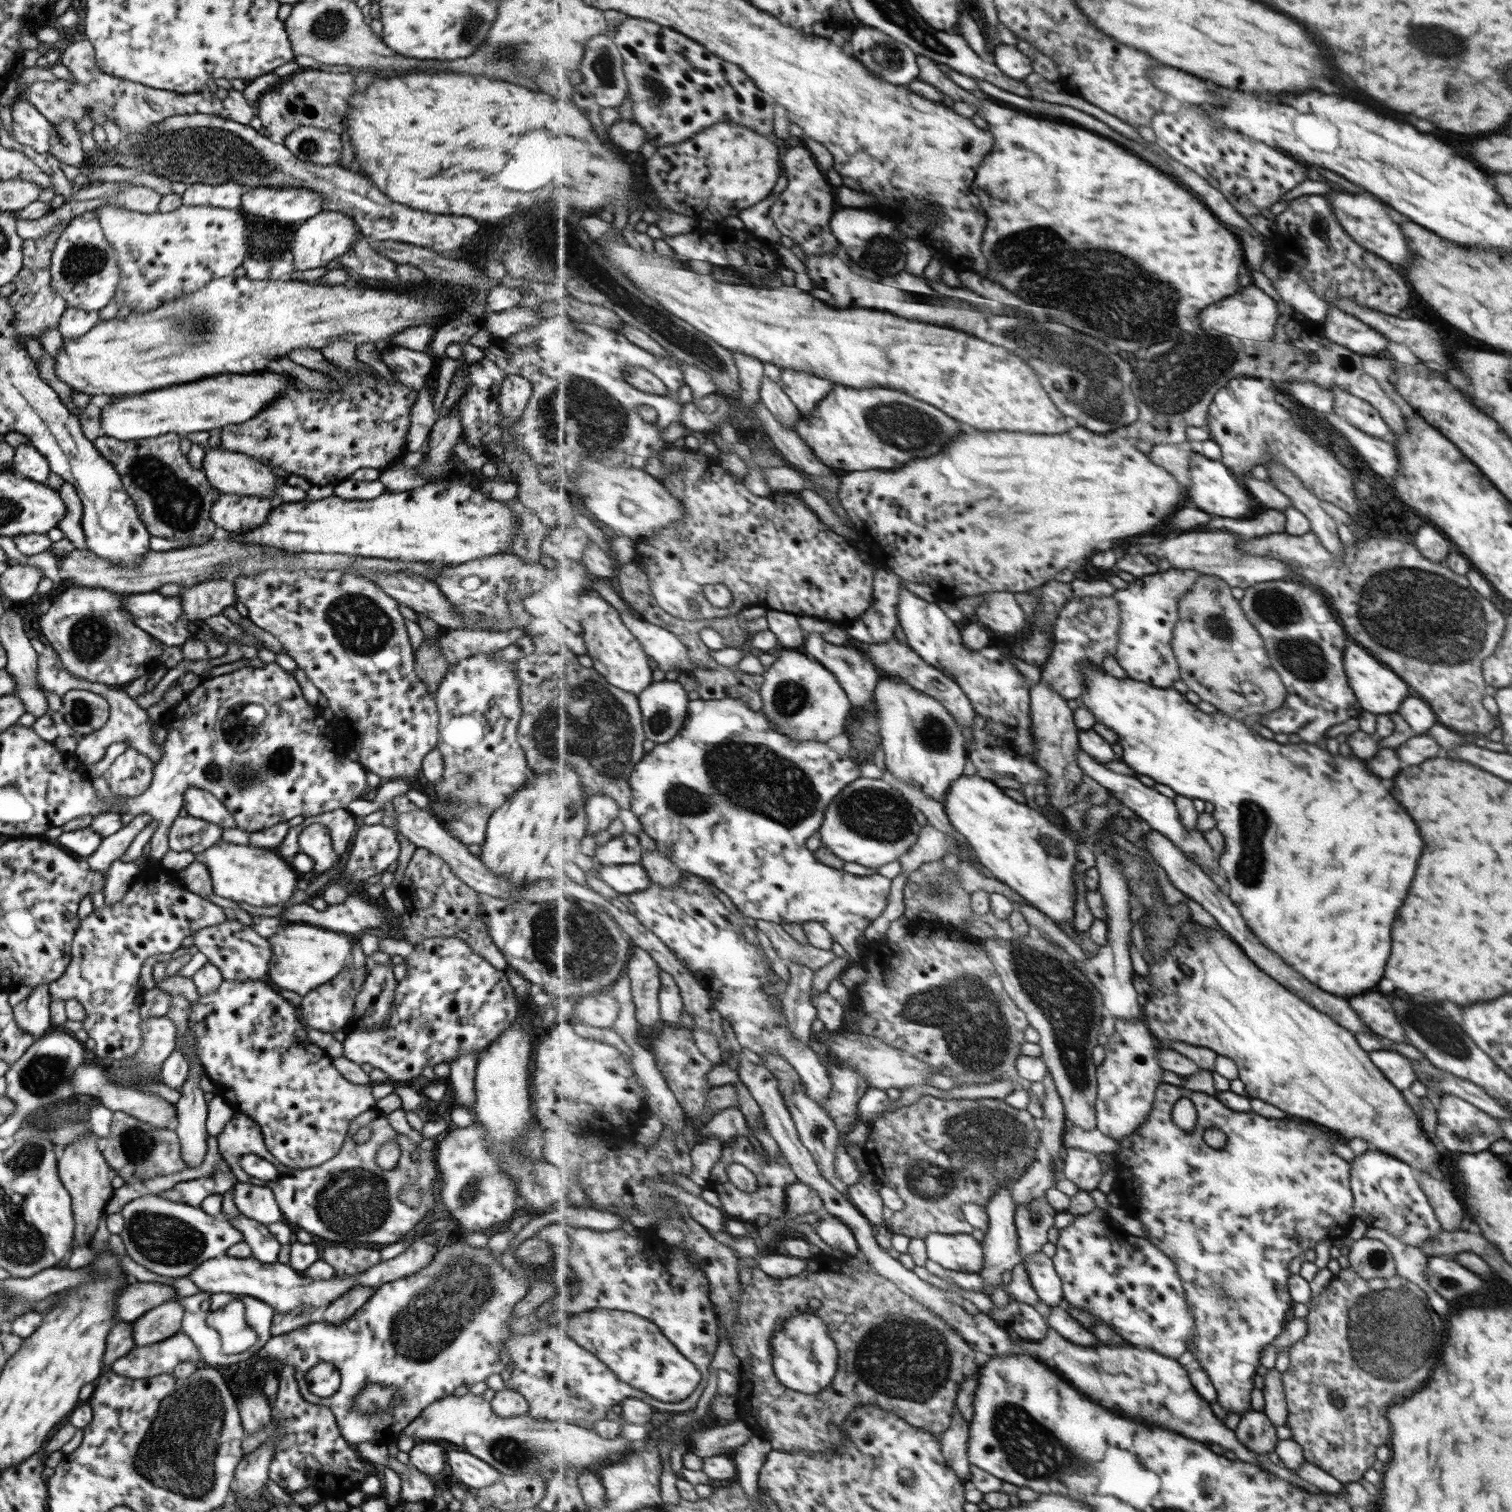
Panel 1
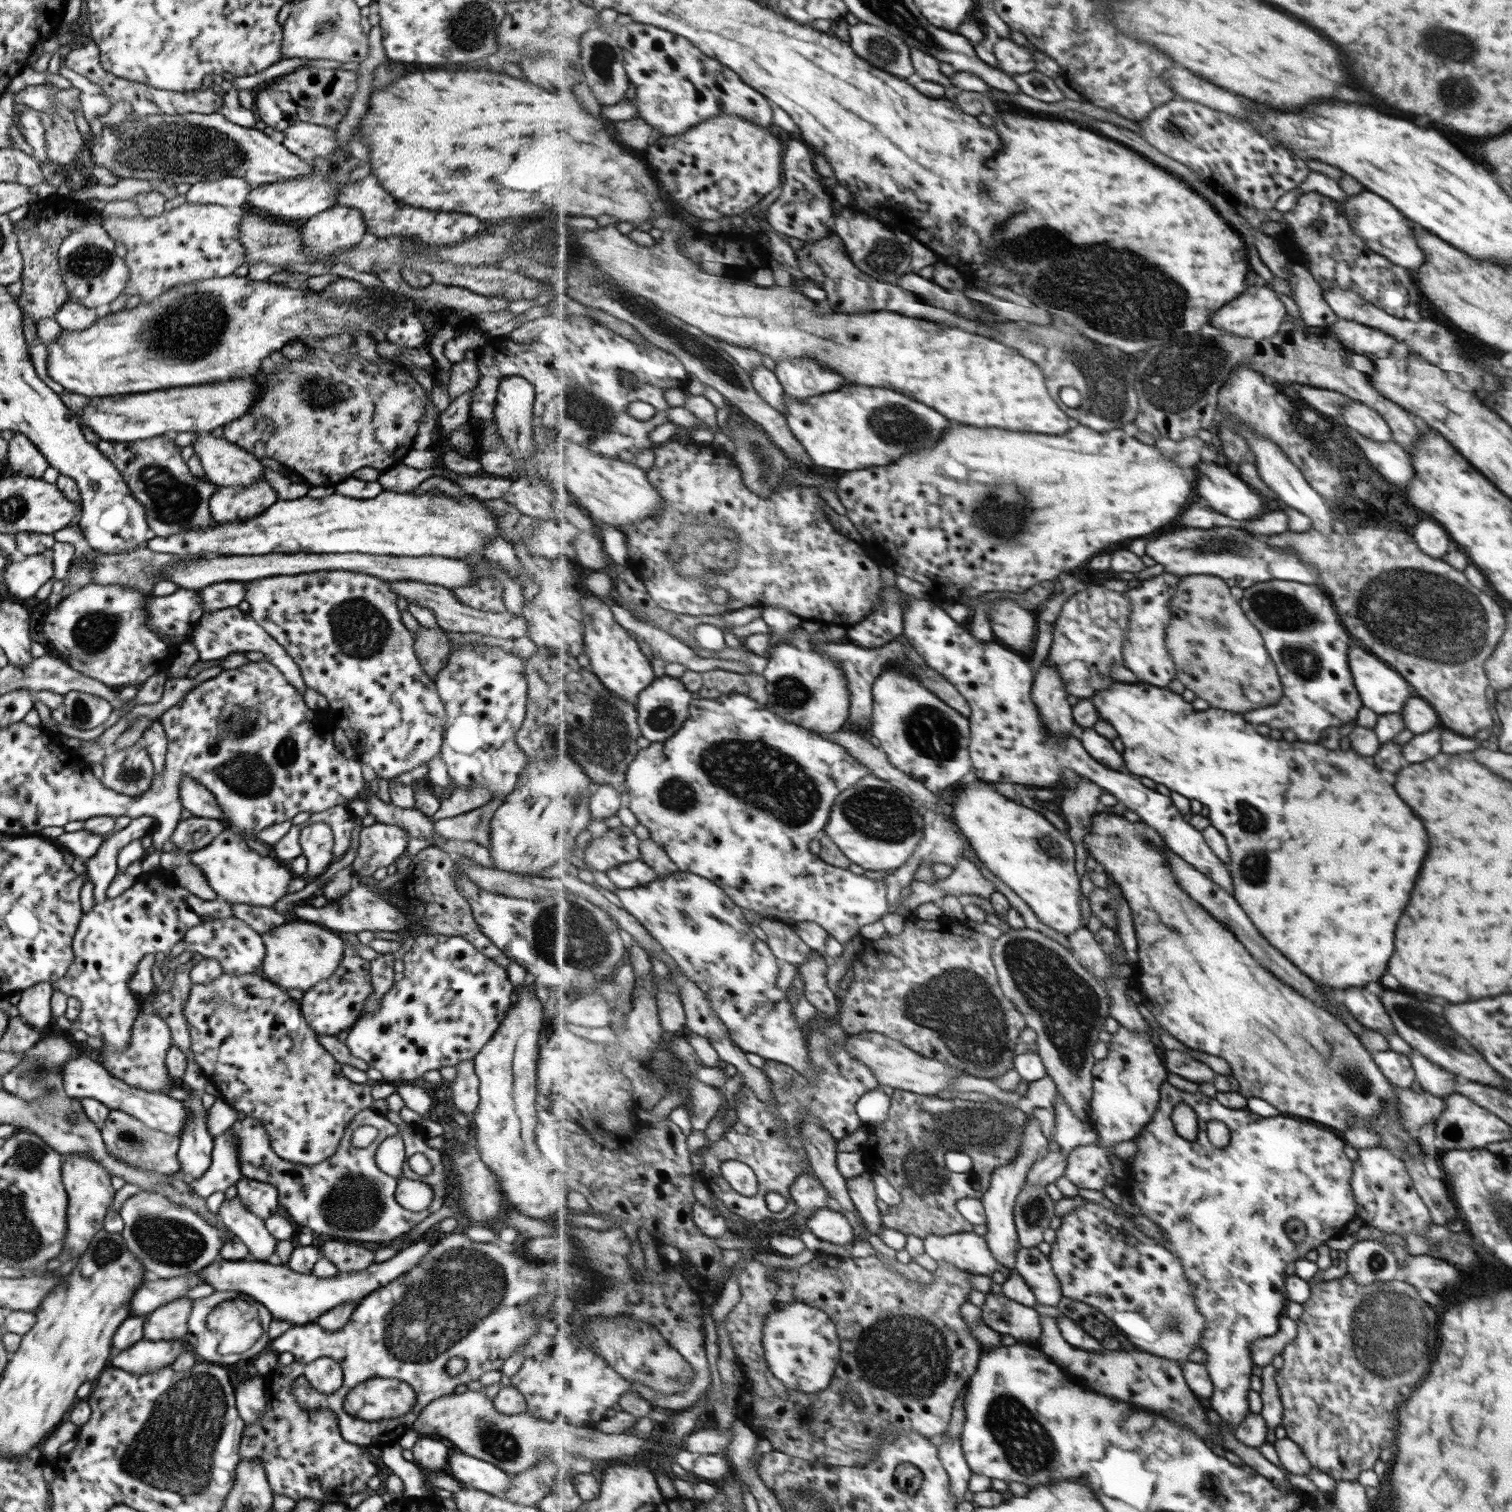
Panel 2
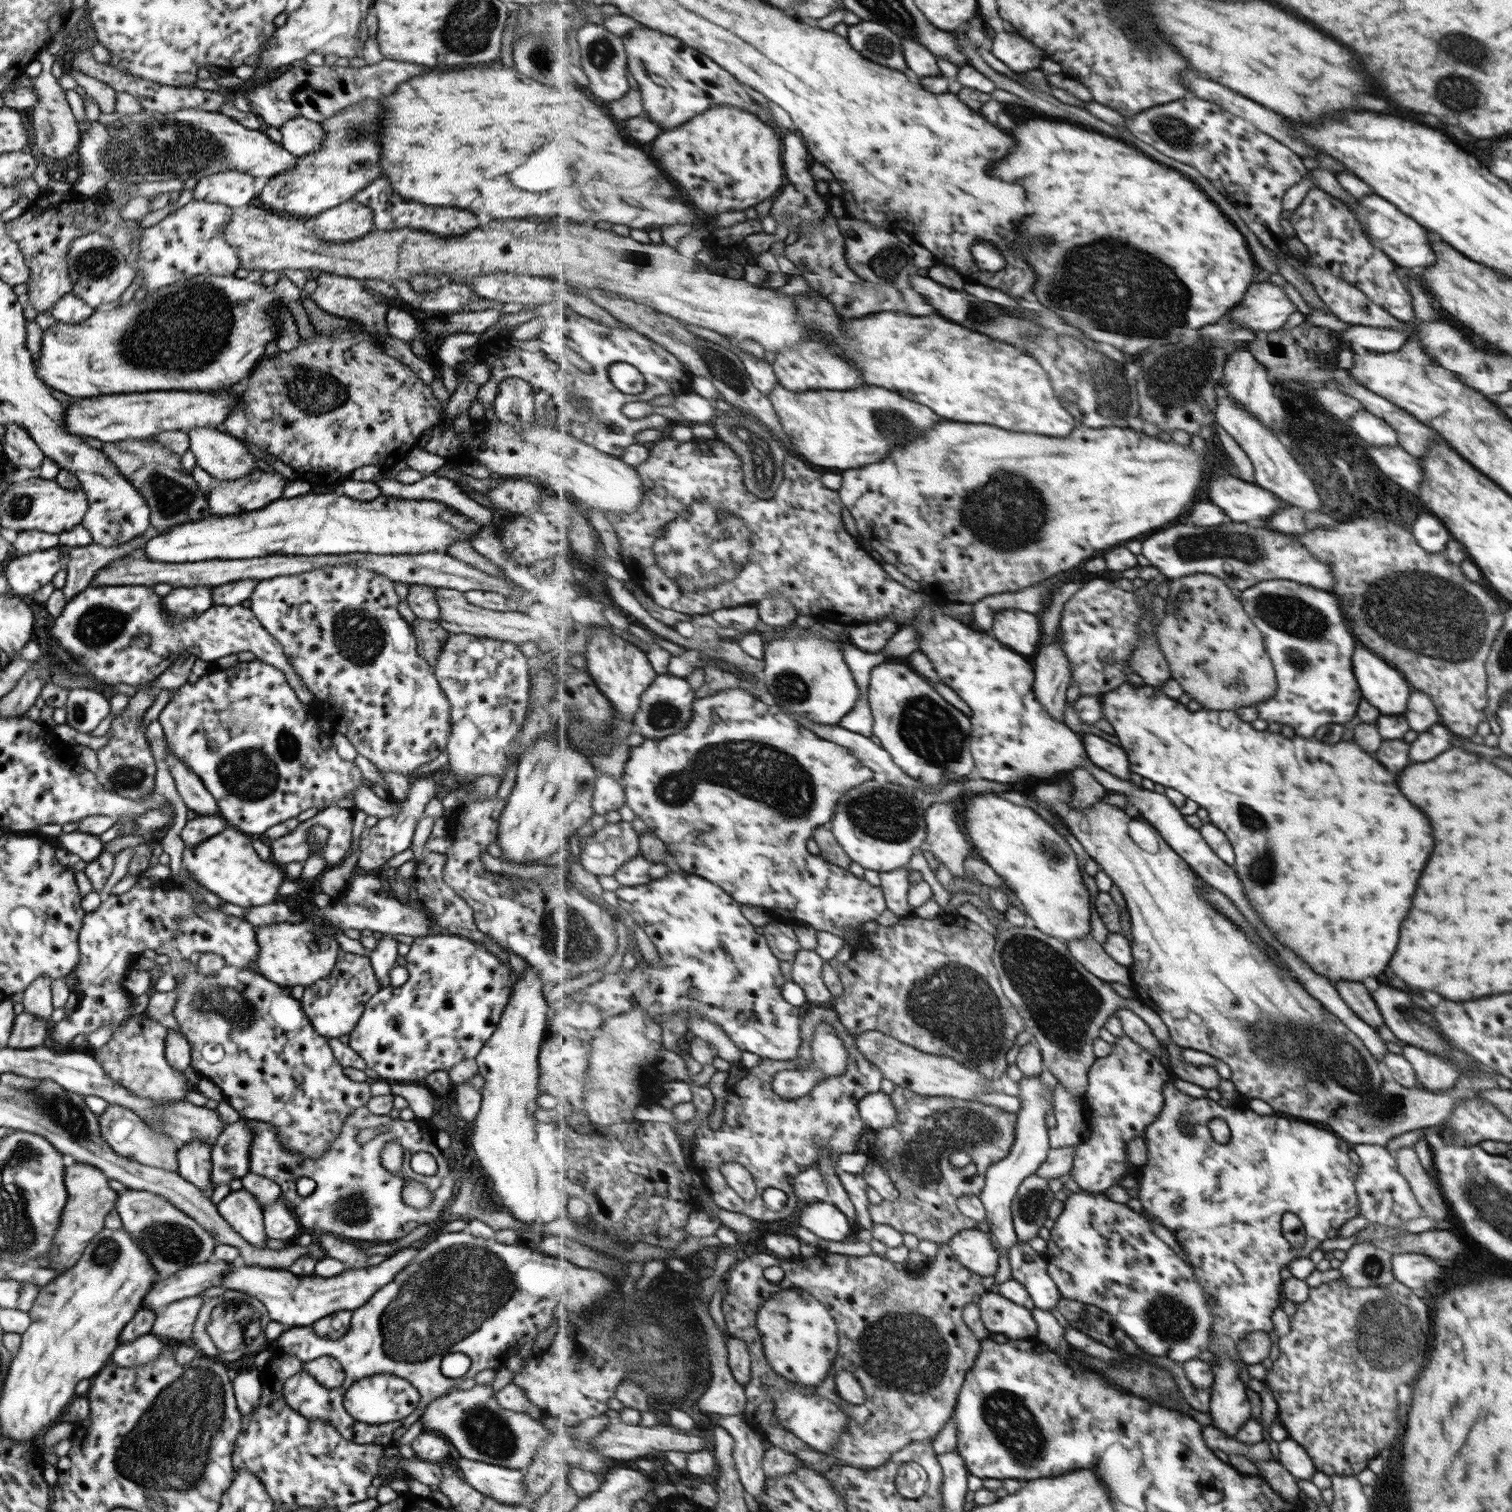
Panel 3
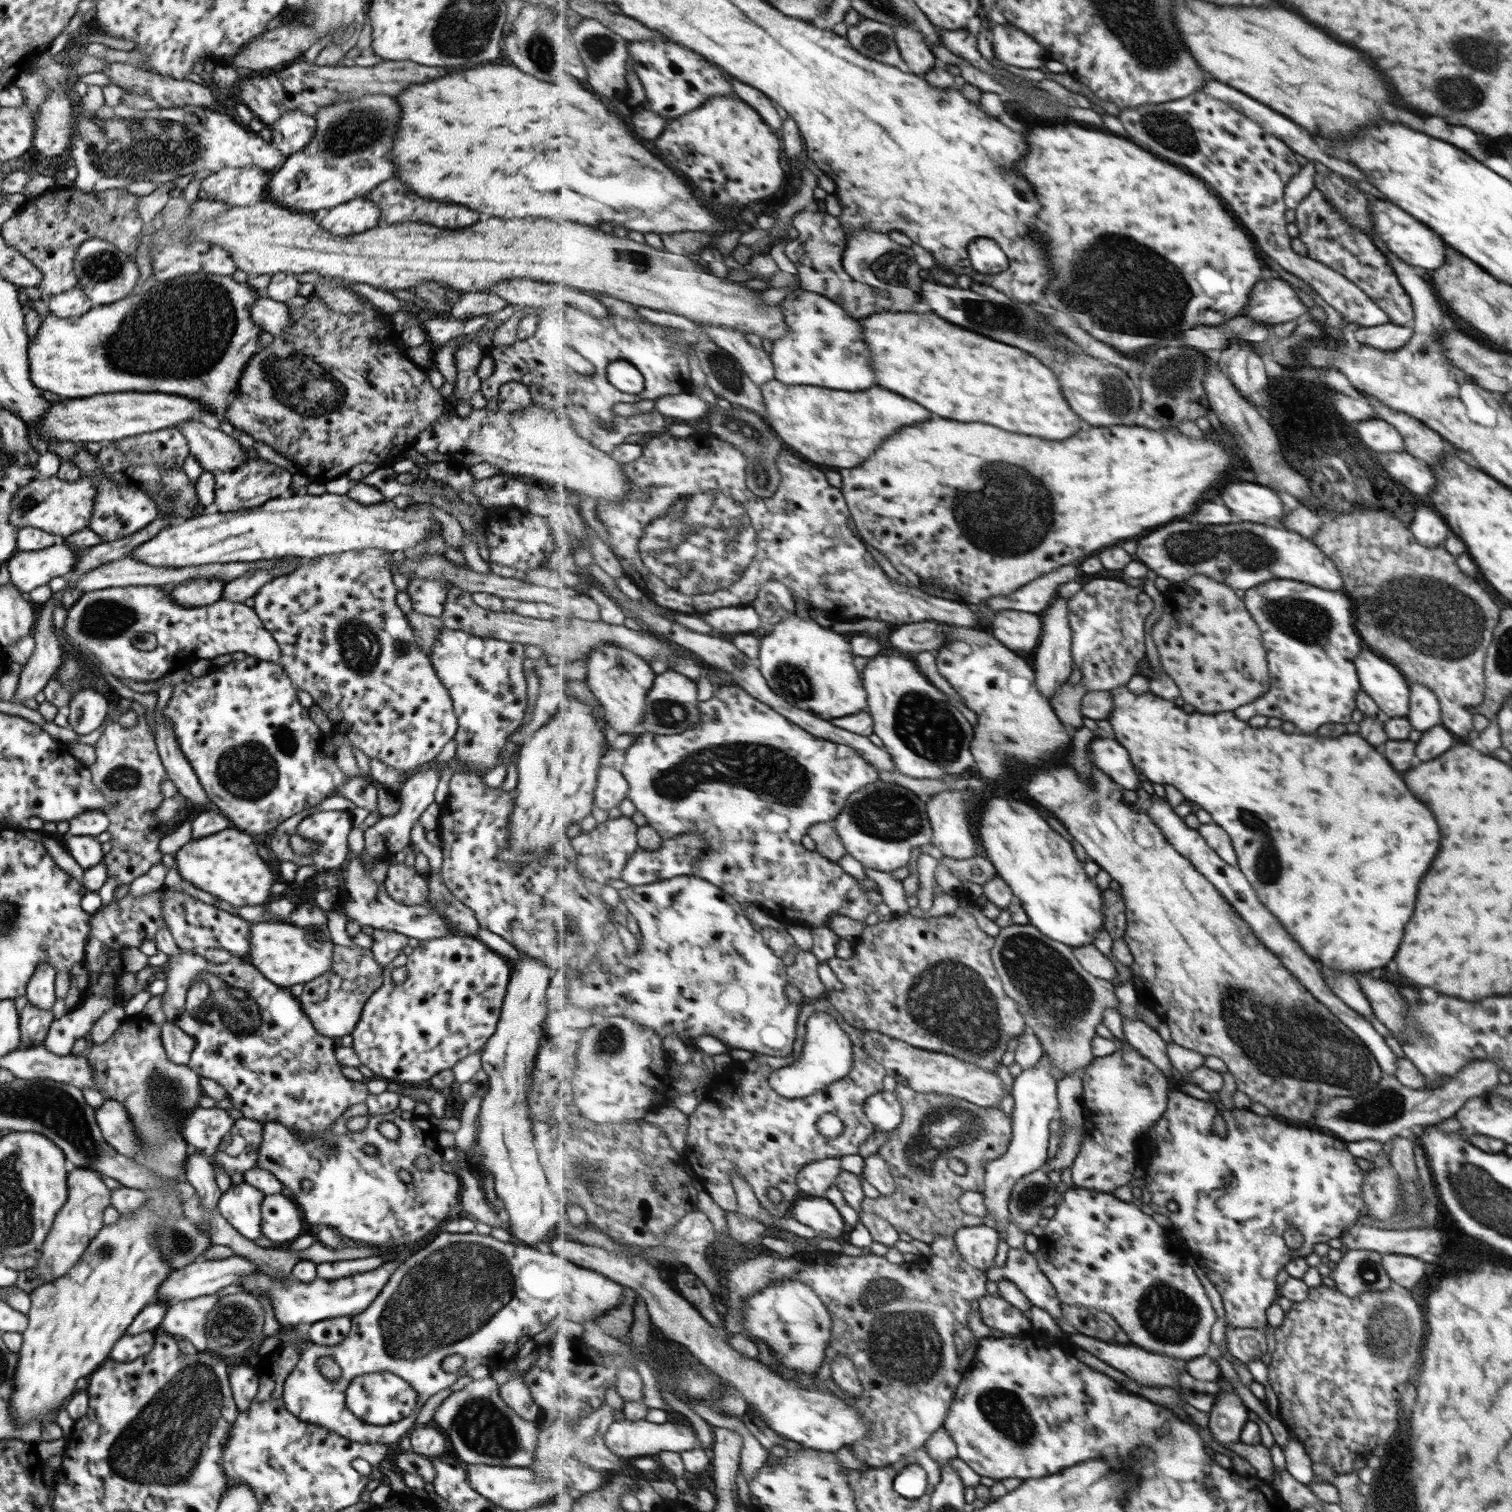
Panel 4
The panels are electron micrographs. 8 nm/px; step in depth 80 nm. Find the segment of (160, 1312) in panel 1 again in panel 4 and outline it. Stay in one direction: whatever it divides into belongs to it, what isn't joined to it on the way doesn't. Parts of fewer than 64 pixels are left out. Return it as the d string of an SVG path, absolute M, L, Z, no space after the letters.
M213 1293L170 1303L156 1330L188 1340L198 1351L207 1351L206 1316L219 1297Z

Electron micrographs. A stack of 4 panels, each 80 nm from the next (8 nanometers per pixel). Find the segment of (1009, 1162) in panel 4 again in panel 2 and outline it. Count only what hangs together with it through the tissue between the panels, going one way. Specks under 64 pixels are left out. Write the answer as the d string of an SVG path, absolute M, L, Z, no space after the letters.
M1032 1114L1028 1117L1027 1123L1025 1123L1024 1140L1023 1143L1021 1143L1019 1157L1017 1157L1013 1163L1001 1166L994 1171L989 1191L982 1199L988 1220L986 1222L987 1232L984 1235L985 1240L988 1240L989 1249L992 1250L993 1257L997 1258L997 1263L1010 1270L1016 1268L1017 1255L1019 1255L1021 1248L1014 1213L1016 1200L1028 1180L1028 1172L1032 1170L1036 1162L1039 1162L1037 1161L1037 1154L1039 1154L1041 1149L1047 1149L1047 1145L1049 1144L1049 1140L1045 1138L1041 1126L1039 1130L1037 1122Z

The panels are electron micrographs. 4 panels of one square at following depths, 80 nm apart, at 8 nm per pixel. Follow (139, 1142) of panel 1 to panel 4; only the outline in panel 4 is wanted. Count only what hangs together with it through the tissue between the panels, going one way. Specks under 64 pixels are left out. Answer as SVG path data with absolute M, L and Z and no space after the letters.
M105 1098L103 1104L94 1110L94 1117L101 1137L114 1152L133 1159L141 1153L141 1146L125 1107L116 1100Z

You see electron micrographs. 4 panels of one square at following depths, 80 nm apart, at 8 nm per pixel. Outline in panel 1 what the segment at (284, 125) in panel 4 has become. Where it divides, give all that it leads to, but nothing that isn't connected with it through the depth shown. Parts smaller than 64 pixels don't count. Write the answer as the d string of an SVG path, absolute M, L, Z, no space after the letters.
M298 126L283 141L283 146L297 160L318 166L338 163L341 155L340 133L337 129Z

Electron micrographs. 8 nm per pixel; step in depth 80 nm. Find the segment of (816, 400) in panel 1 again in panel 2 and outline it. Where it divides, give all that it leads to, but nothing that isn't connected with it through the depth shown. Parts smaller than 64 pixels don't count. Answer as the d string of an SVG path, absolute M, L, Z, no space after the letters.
M809 356L779 361L775 372L786 394L795 400L821 396L849 383L840 372Z

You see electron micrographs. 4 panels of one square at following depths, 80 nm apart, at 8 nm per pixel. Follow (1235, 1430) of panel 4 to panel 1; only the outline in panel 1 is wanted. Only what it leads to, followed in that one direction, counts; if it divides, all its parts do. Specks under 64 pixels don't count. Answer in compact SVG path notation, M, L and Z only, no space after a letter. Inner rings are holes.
M1163 1082L1156 1090L1149 1120L1145 1124L1141 1124L1137 1128L1137 1132L1133 1132L1129 1138L1119 1140L1123 1153L1112 1157L1114 1180L1111 1192L1120 1197L1123 1209L1135 1210L1143 1216L1141 1220L1143 1220L1143 1224L1149 1232L1147 1240L1153 1240L1153 1244L1157 1244L1157 1248L1161 1248L1161 1252L1169 1252L1171 1260L1177 1265L1181 1280L1184 1281L1190 1312L1196 1316L1196 1327L1193 1328L1192 1339L1188 1342L1188 1351L1201 1364L1201 1368L1207 1371L1218 1390L1217 1403L1227 1412L1226 1414L1229 1412L1243 1414L1248 1410L1249 1392L1253 1391L1253 1376L1255 1376L1255 1370L1259 1366L1259 1356L1262 1356L1262 1350L1268 1344L1273 1343L1282 1334L1283 1320L1285 1320L1285 1314L1289 1310L1289 1302L1292 1299L1288 1292L1287 1280L1289 1278L1289 1260L1295 1258L1295 1256L1299 1257L1299 1254L1303 1254L1305 1250L1312 1250L1317 1240L1323 1240L1323 1238L1339 1239L1345 1237L1347 1230L1349 1230L1351 1216L1354 1215L1353 1210L1351 1210L1352 1192L1349 1192L1349 1184L1351 1184L1349 1181L1349 1164L1339 1156L1335 1156L1333 1152L1331 1154L1327 1152L1327 1142L1329 1142L1329 1146L1335 1143L1333 1138L1329 1140L1329 1136L1331 1134L1323 1134L1319 1130L1313 1130L1313 1128L1307 1128L1303 1124L1295 1124L1295 1122L1289 1122L1289 1120L1267 1120L1267 1118L1258 1116L1252 1111L1234 1112L1223 1106L1217 1098L1213 1098L1213 1095ZM1182 1098L1190 1098L1199 1107L1199 1123L1193 1132L1185 1132L1183 1128L1179 1128L1173 1122L1173 1109ZM1210 1128L1221 1129L1225 1138L1229 1138L1229 1140L1225 1140L1227 1146L1223 1146L1221 1150L1215 1150L1215 1148L1207 1146L1207 1142L1203 1142L1203 1133Z

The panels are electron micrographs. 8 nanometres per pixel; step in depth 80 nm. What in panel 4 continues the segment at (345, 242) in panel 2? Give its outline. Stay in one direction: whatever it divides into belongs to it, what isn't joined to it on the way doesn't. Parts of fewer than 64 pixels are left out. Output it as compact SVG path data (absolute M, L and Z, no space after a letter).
M357 198L330 208L319 220L321 229L333 235L349 237L379 225L379 209L373 201Z

